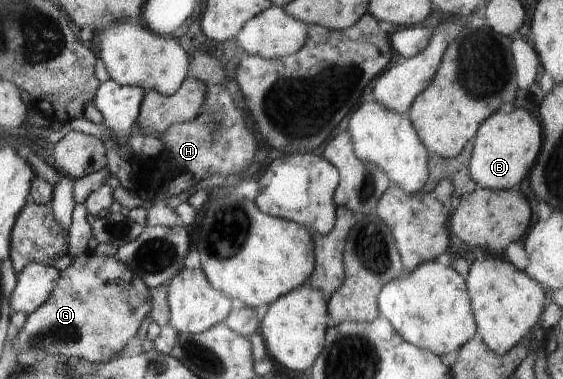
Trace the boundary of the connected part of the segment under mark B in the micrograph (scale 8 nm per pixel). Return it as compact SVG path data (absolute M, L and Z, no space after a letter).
M515 108L510 113L497 111L483 121L475 135L469 175L477 187L499 191L516 189L533 169L542 143L542 126L524 108Z

